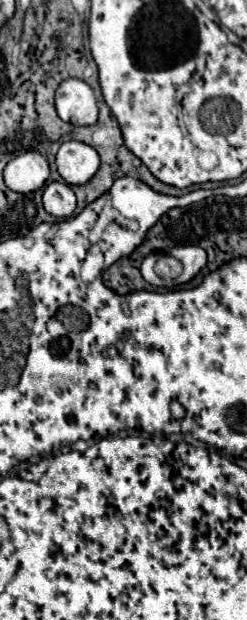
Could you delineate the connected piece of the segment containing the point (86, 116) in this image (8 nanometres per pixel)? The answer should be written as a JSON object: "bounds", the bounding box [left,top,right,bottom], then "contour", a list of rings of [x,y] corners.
{"bounds":[55,78,97,126],"contour":[[[69,78],[57,88],[55,108],[61,120],[73,126],[89,126],[97,122],[97,104],[93,90],[79,78]]]}

